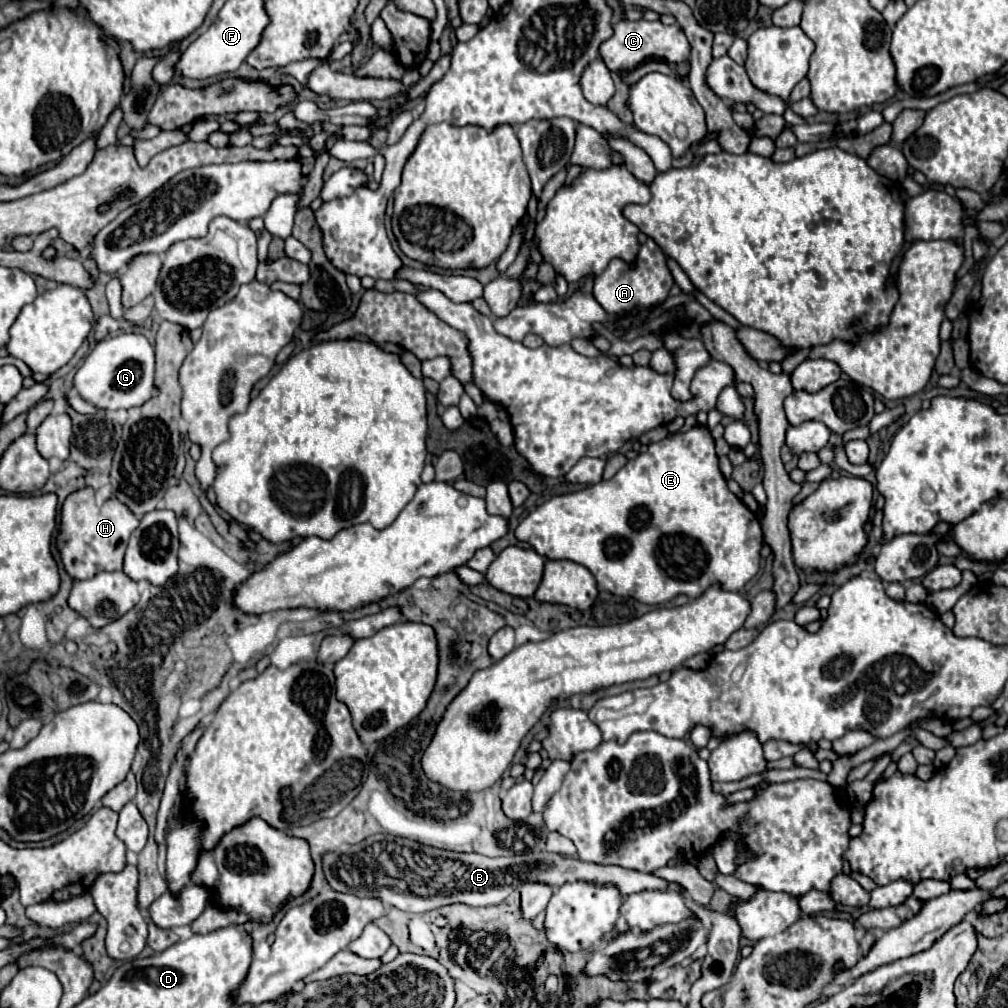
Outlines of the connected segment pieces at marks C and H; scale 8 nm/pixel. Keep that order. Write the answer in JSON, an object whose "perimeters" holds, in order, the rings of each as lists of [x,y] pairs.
{"perimeters":[[[[641,19],[615,23],[613,25],[613,35],[607,41],[601,43],[599,55],[611,71],[625,73],[625,71],[631,71],[631,69],[639,67],[647,59],[659,59],[659,61],[665,61],[665,63],[681,63],[681,61],[689,59],[689,49],[691,49],[689,41],[687,41],[681,27]]],[[[87,487],[71,493],[63,503],[59,535],[61,559],[67,573],[73,579],[91,579],[101,571],[121,571],[129,535],[137,529],[137,525],[139,519],[117,499],[109,499],[97,507],[93,489]]]]}

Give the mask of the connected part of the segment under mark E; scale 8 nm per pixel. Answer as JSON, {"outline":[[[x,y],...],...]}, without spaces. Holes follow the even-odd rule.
{"outline":[[[695,425],[691,431],[683,433],[683,435],[675,435],[675,437],[665,437],[661,439],[659,443],[651,443],[649,449],[641,455],[637,455],[635,459],[629,459],[625,467],[621,467],[617,471],[615,477],[611,477],[609,481],[601,481],[597,485],[589,485],[577,493],[567,493],[567,495],[559,495],[559,497],[553,497],[549,501],[545,501],[543,505],[539,505],[533,513],[529,513],[521,523],[519,527],[515,529],[515,537],[519,541],[525,541],[529,543],[539,555],[543,555],[545,559],[553,559],[553,561],[559,561],[559,559],[569,559],[569,561],[575,561],[583,567],[587,567],[595,579],[597,579],[597,587],[601,591],[607,591],[607,593],[613,593],[613,595],[619,595],[619,597],[635,597],[637,601],[641,603],[647,603],[647,605],[661,605],[661,603],[667,603],[671,601],[673,597],[677,595],[687,595],[691,599],[697,599],[699,595],[703,595],[709,587],[713,585],[719,585],[723,587],[723,591],[739,591],[743,589],[743,585],[759,571],[759,551],[763,547],[763,535],[761,535],[761,525],[759,525],[759,519],[755,513],[751,513],[745,503],[733,495],[729,489],[727,489],[727,483],[725,483],[725,477],[723,473],[719,471],[719,463],[717,463],[717,455],[715,455],[715,441],[709,433],[707,427],[703,425]],[[611,535],[613,535],[613,557],[609,553],[609,541],[611,541]]]}

